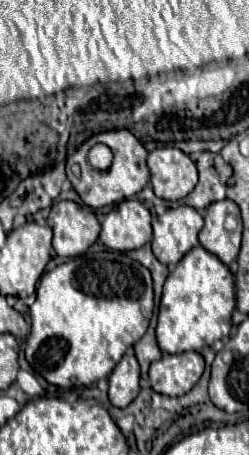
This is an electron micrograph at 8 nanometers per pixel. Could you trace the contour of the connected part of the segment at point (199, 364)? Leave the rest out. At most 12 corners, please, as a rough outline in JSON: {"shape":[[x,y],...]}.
{"shape":[[199,352],[163,354],[149,366],[151,388],[183,396],[205,362]]}

